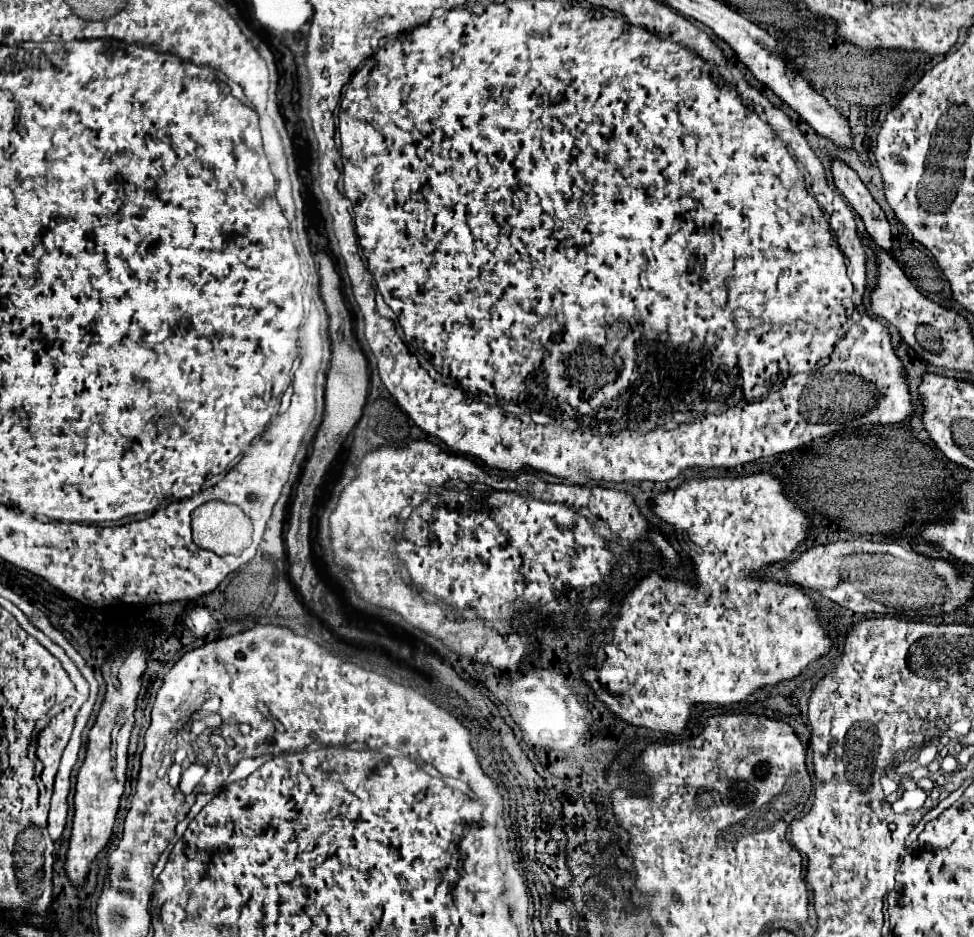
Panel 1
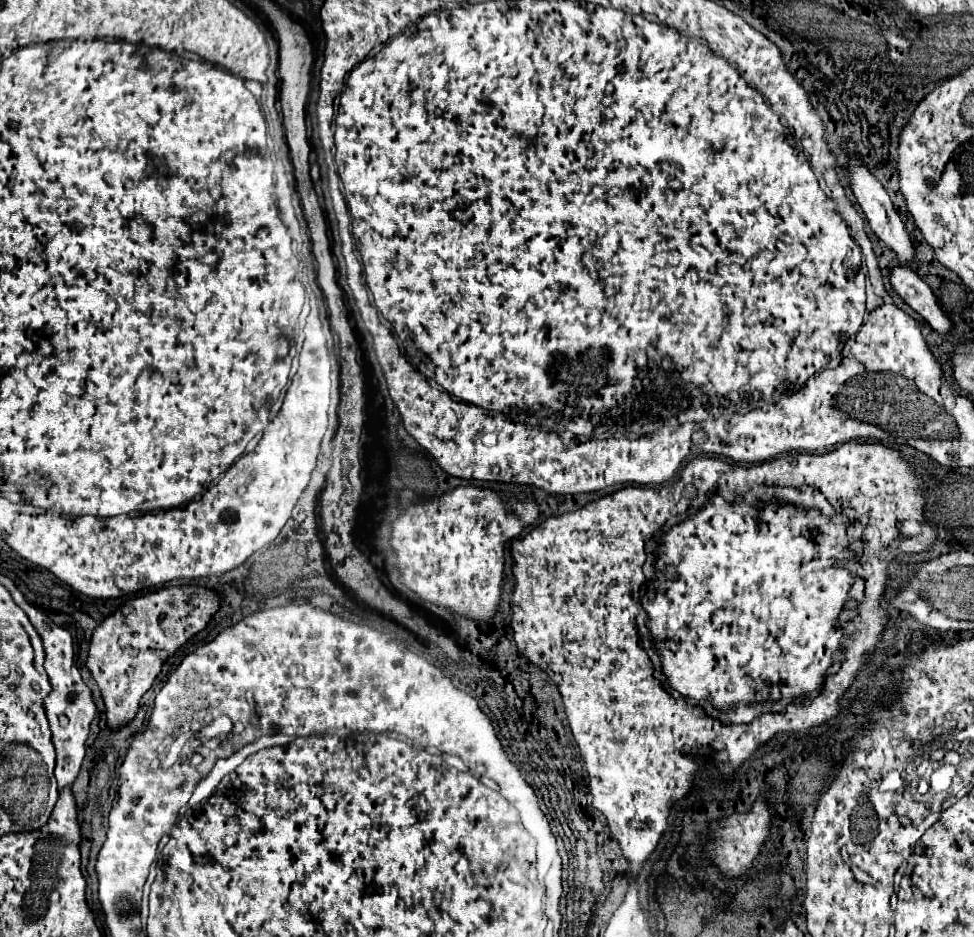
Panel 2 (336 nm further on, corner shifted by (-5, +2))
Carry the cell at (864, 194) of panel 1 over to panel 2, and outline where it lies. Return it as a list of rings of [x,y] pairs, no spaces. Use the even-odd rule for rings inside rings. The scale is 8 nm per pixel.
[[[895,267],[891,271],[891,285],[901,295],[901,299],[915,309],[941,337],[953,331],[953,321],[941,311],[937,305],[937,299],[927,283],[919,279],[919,275],[913,269]]]

